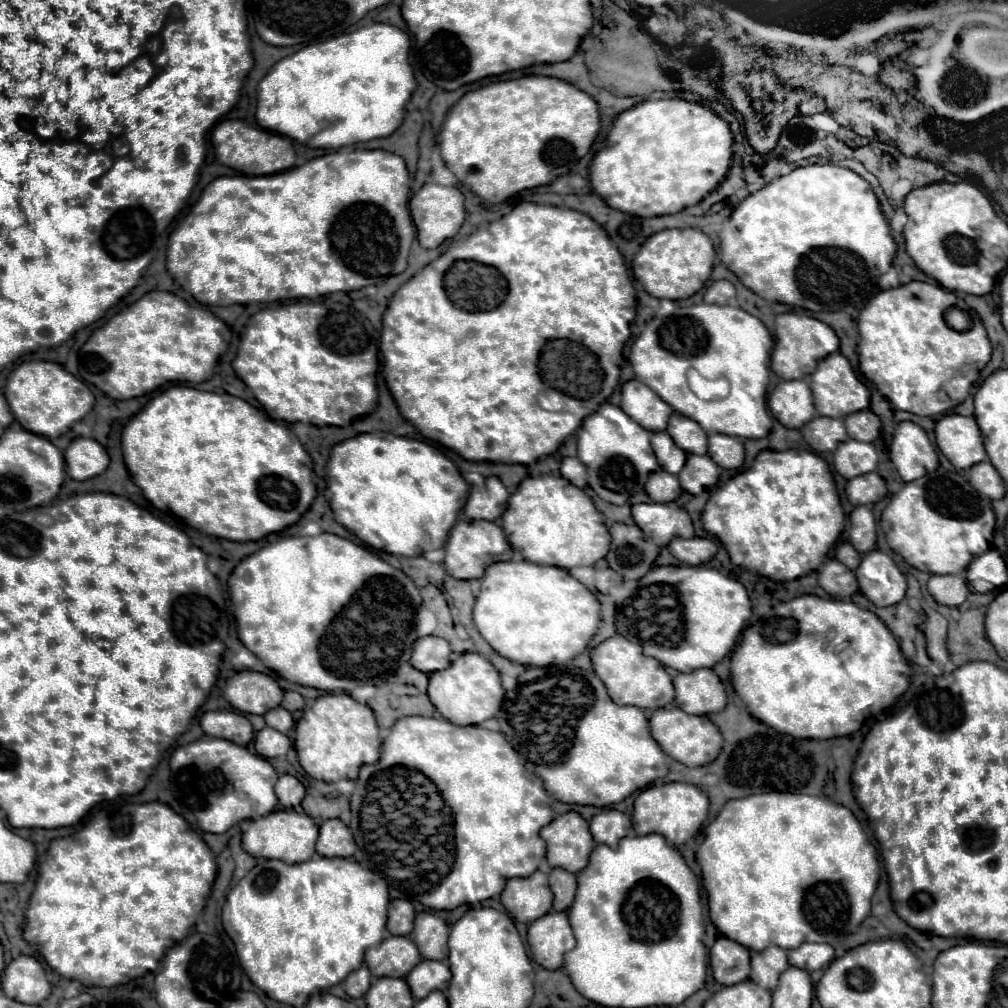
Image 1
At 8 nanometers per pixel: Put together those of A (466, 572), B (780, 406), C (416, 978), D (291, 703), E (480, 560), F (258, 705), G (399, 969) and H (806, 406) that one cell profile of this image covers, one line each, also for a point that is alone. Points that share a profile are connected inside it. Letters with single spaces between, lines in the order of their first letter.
A E
B H
C
D
F
G

